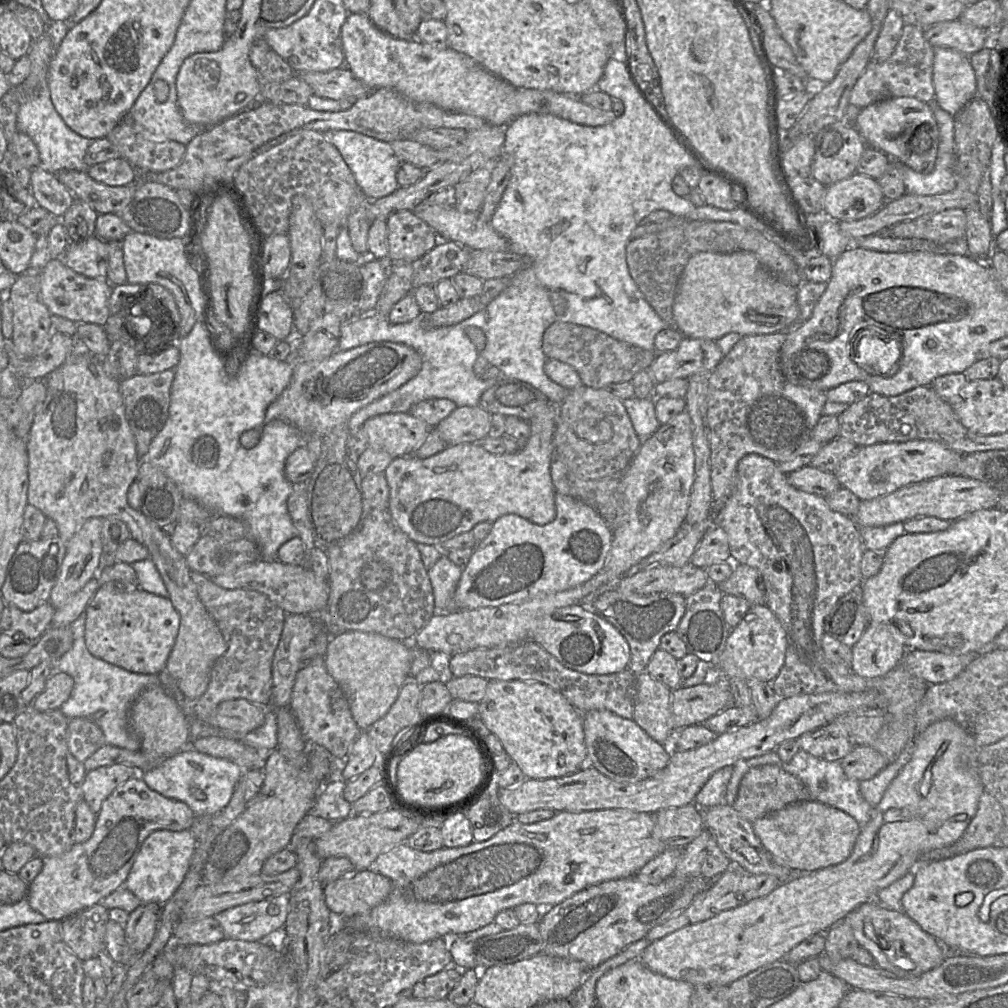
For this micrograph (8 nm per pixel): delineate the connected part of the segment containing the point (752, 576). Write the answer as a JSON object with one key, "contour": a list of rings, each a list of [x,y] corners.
{"contour":[[[736,564],[731,576],[717,585],[723,594],[745,599],[750,607],[766,604],[766,586],[762,574],[755,568]]]}

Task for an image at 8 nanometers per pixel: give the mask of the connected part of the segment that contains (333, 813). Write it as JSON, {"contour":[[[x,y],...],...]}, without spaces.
{"contour":[[[344,780],[326,781],[308,814],[339,822],[352,816],[352,804],[344,798]]]}

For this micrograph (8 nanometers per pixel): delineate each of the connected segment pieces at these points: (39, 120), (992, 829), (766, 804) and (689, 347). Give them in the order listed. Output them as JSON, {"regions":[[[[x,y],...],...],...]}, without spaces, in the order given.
{"regions":[[[[42,79],[37,96],[20,107],[16,127],[18,132],[27,134],[34,141],[39,151],[40,165],[46,171],[54,174],[60,170],[87,171],[84,156],[94,140],[78,135],[66,125],[52,103],[48,79]]],[[[984,791],[979,798],[977,812],[964,834],[951,846],[955,855],[999,845],[998,839],[1005,825],[1005,817],[994,796]]],[[[763,765],[751,768],[741,779],[736,800],[732,807],[751,823],[757,819],[778,811],[787,805],[811,800],[809,791],[796,776],[777,765]]],[[[685,337],[672,351],[657,353],[649,367],[655,383],[689,378],[700,372],[712,372],[723,354],[716,341]]]]}

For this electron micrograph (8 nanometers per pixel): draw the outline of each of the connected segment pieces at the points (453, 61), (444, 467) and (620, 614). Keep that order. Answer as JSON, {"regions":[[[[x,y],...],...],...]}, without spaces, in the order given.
{"regions":[[[[348,13],[341,27],[341,42],[345,60],[352,73],[372,90],[391,88],[417,103],[431,103],[442,109],[477,116],[494,126],[506,126],[514,119],[529,113],[547,113],[574,123],[597,127],[612,122],[616,116],[585,104],[580,97],[557,93],[551,90],[536,90],[516,87],[492,74],[468,55],[451,48],[438,49],[413,39],[398,39],[376,27],[363,14]]],[[[553,401],[544,408],[539,408],[528,422],[531,434],[525,447],[515,453],[496,455],[485,450],[479,443],[462,443],[448,446],[425,459],[414,455],[394,458],[384,471],[390,490],[389,513],[414,542],[434,546],[440,546],[448,539],[471,531],[480,522],[493,523],[505,514],[516,514],[538,525],[550,523],[556,516],[556,490],[551,480],[550,463],[558,410],[559,404]]],[[[608,590],[591,604],[583,604],[595,614],[611,623],[626,639],[630,647],[628,669],[638,675],[646,671],[653,653],[659,648],[662,636],[675,631],[686,610],[686,597],[671,592],[635,594]]]]}

